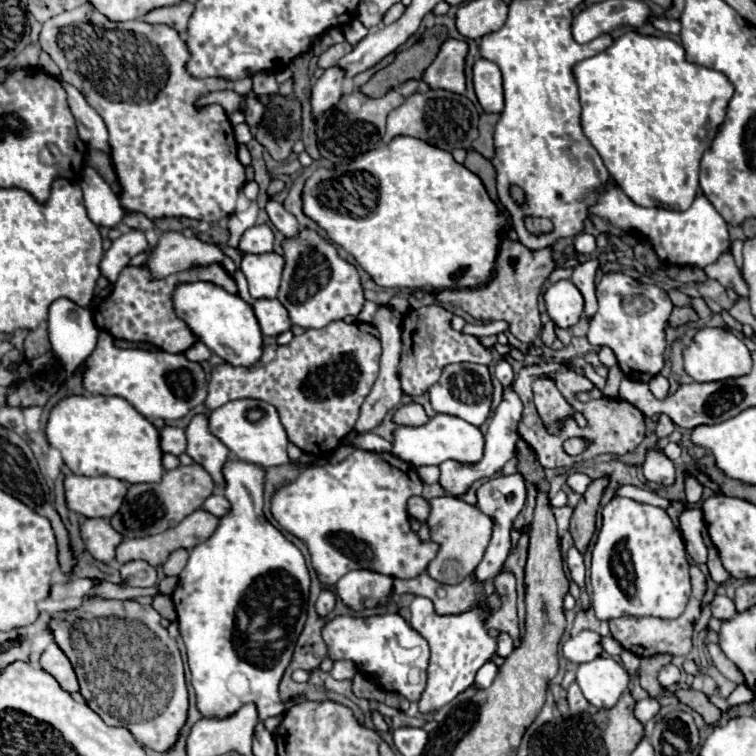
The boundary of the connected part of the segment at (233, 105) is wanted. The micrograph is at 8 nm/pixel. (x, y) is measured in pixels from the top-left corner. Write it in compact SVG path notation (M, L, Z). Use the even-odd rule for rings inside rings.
M212 92L212 94L208 94L208 96L204 96L202 98L202 102L208 106L208 104L220 104L224 110L226 110L226 114L230 116L234 110L238 110L240 108L240 96L236 94L236 92Z

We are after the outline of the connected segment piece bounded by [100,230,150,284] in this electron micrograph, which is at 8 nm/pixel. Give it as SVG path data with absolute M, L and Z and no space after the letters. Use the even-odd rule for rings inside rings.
M130 230L126 234L122 234L120 238L116 238L110 246L110 250L104 254L102 262L100 262L100 272L104 278L108 278L112 284L116 282L120 270L124 266L128 266L130 258L134 258L136 254L148 250L150 244L144 236L142 230Z

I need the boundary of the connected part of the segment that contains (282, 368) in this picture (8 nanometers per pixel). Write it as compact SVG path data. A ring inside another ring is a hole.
M334 320L320 330L306 330L294 336L288 346L266 342L262 358L250 368L228 362L214 366L204 404L214 410L238 398L264 400L278 410L290 442L306 454L330 458L354 428L360 406L376 382L380 352L382 346L374 326Z

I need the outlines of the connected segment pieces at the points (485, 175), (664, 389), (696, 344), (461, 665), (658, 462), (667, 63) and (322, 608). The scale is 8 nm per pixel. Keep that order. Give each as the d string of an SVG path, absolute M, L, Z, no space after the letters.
M470 148L468 154L466 154L464 166L466 166L470 172L474 172L474 174L482 180L482 184L484 184L488 196L496 202L496 170L492 168L490 160L486 160L486 158L480 156L476 150Z
M656 374L656 376L648 382L648 386L650 386L650 390L652 390L652 394L654 394L656 398L664 400L664 398L668 396L668 380L666 380L662 374Z
M700 328L696 330L690 346L686 346L682 350L684 356L684 370L686 374L696 380L696 382L716 382L716 380L726 380L726 378L736 378L736 376L744 376L750 372L752 368L752 358L750 358L750 350L746 348L746 344L730 334L724 328Z
M498 592L490 594L486 600L486 606L474 606L468 612L462 614L446 614L440 616L434 610L434 604L430 598L416 596L410 604L410 624L414 630L418 630L430 644L430 664L426 670L426 688L418 700L418 710L422 714L436 714L440 708L450 704L458 694L466 692L476 678L476 672L496 656L498 642L490 638L484 622L488 616L492 616L496 610L500 610L502 598Z
M650 450L642 468L648 482L656 482L664 486L674 484L674 464L660 450Z
M628 30L624 36L614 40L614 44L610 48L606 48L604 52L578 62L574 66L574 80L578 84L580 104L582 104L582 114L580 114L582 132L590 140L590 144L598 150L598 154L602 156L604 166L608 168L612 180L626 192L626 196L640 206L658 206L658 208L670 208L670 210L688 208L688 204L692 204L692 200L696 198L696 192L698 192L698 172L700 172L702 152L708 148L712 136L716 134L716 128L722 124L724 108L726 108L726 104L732 96L732 84L728 84L728 78L722 72L716 72L712 68L704 68L704 66L686 62L684 48L668 36L656 38L656 36L644 36L644 34L638 34L634 30Z
M324 588L322 594L320 594L318 600L316 600L316 610L318 610L318 614L320 614L320 616L326 616L328 612L332 612L334 602L336 602L336 592Z

